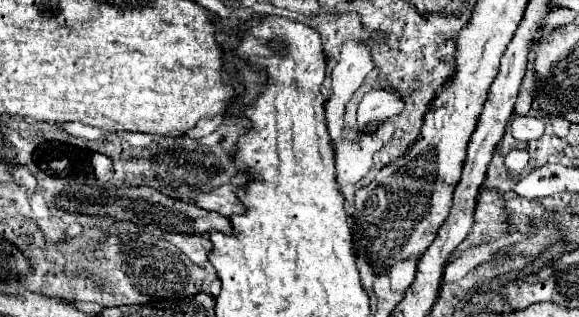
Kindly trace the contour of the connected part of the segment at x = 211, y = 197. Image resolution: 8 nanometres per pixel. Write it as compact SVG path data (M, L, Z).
M226 184L226 186L220 186L220 188L208 192L208 194L198 194L194 198L194 204L198 204L200 208L218 212L222 216L242 214L242 212L246 212L246 208L238 200L238 190L240 190L240 186Z

